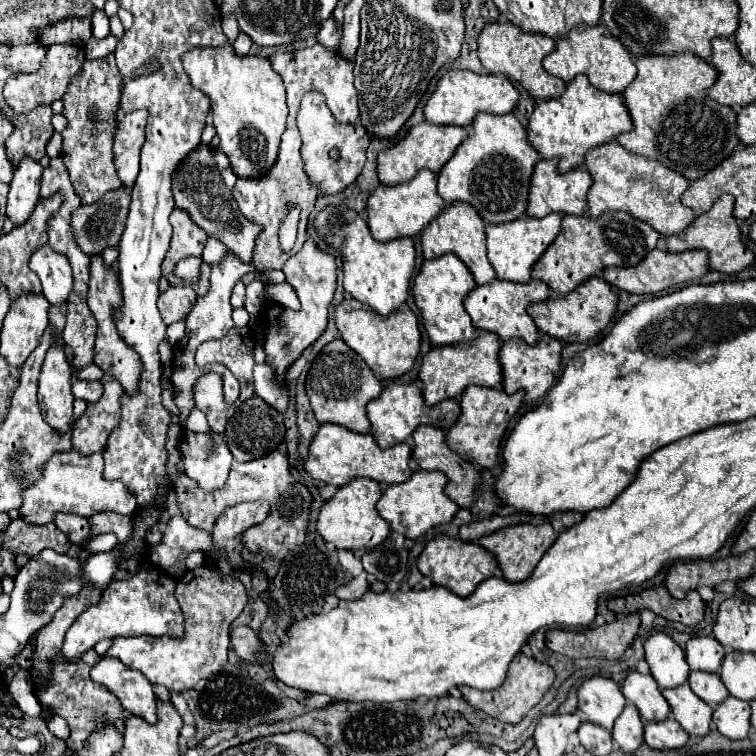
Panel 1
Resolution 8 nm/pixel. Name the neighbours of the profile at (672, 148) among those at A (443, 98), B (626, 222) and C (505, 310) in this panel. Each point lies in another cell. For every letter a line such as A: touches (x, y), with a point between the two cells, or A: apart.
A: apart
B: apart
C: apart

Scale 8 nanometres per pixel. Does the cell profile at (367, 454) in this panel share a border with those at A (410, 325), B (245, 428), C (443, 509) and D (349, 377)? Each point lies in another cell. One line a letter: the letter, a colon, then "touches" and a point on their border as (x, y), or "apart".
A: apart
B: apart
C: touches (401, 481)
D: touches (345, 427)

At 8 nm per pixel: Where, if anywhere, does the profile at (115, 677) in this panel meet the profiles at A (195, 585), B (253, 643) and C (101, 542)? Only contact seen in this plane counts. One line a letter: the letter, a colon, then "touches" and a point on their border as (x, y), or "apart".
A: touches (131, 668)
B: apart
C: apart

